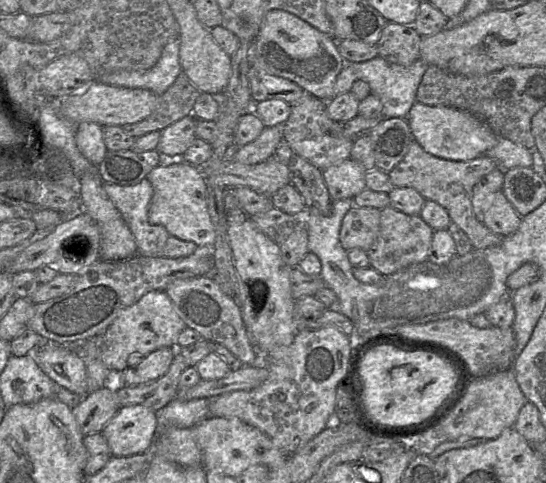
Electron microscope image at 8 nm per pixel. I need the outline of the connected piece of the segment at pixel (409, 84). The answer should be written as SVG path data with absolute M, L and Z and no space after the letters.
M381 56L369 61L345 63L355 73L357 79L362 79L370 85L371 93L378 97L383 105L384 118L400 117L407 120L413 104L417 102L416 93L421 79L429 65L418 59L409 66L390 63Z

